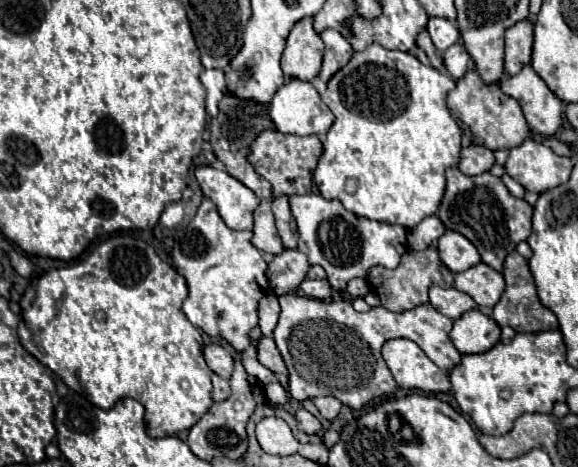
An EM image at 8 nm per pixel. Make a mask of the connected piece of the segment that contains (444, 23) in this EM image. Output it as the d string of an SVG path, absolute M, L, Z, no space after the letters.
M429 18L429 24L427 24L427 30L431 34L431 40L433 44L443 52L447 50L449 46L453 46L457 40L459 40L459 30L453 22L445 20L445 18Z

